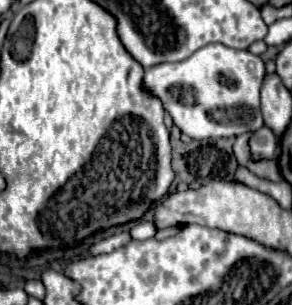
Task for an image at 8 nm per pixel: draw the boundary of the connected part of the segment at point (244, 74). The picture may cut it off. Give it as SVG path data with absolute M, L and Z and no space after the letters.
M210 43L186 61L146 67L142 91L160 99L174 125L190 139L236 137L246 131L258 131L264 125L260 113L260 87L264 77L266 67L262 57L222 43Z

